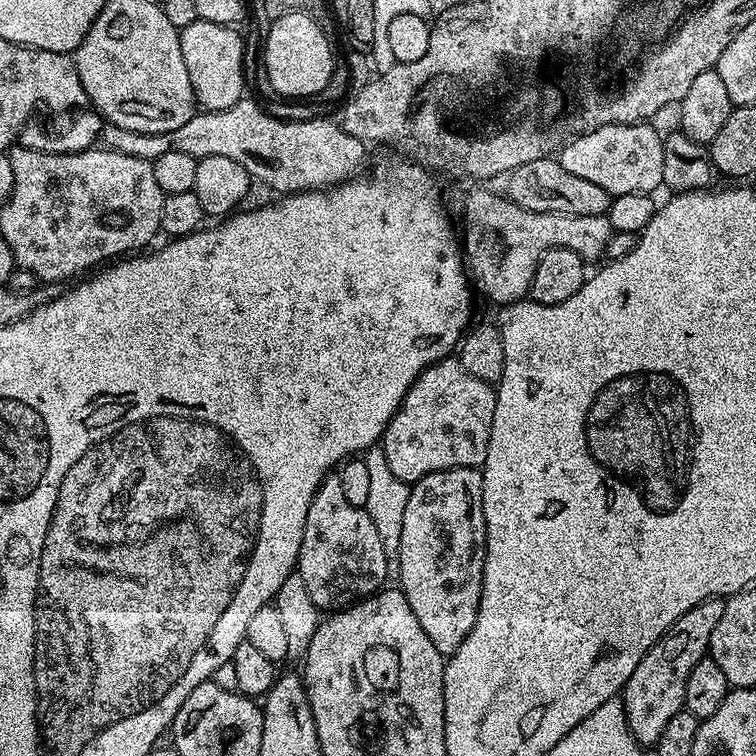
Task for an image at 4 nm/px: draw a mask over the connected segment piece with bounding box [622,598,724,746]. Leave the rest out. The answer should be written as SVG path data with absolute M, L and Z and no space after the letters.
M717 598L707 600L682 614L674 626L658 643L638 662L634 674L624 683L622 699L626 710L626 722L630 734L642 746L654 746L666 730L666 722L674 718L674 714L684 711L686 698L686 678L690 678L690 670L705 659L710 634L714 634L714 626L722 619L724 600Z

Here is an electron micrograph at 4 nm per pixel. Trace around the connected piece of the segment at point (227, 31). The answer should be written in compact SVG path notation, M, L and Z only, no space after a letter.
M196 20L190 26L180 29L182 58L186 58L186 71L190 74L190 86L196 95L197 105L203 111L226 110L234 106L245 95L244 92L244 40L235 27Z

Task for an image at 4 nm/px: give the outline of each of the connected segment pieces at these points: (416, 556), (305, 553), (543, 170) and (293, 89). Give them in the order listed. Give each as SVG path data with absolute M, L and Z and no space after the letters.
M451 468L434 474L426 474L411 485L409 501L402 515L400 546L400 572L398 587L403 592L414 618L422 622L426 638L434 642L440 655L453 656L462 646L466 634L478 618L478 606L482 598L484 581L484 539L487 538L486 522L482 510L482 482L484 474L480 468Z
M329 474L324 477L324 483L318 486L310 502L310 510L306 510L298 575L306 586L306 594L310 594L310 602L314 602L316 608L328 614L349 608L351 604L357 604L359 600L365 600L368 596L375 596L389 579L386 553L382 548L381 539L378 538L377 527L371 522L366 508L355 508L350 506L350 502L346 502L339 475Z
M551 155L538 158L534 162L526 162L526 166L518 166L507 173L508 189L506 195L522 210L534 210L538 214L570 214L571 216L607 216L612 197L602 186L577 178L562 170L559 159Z
M286 14L271 21L272 29L264 40L264 68L268 71L268 84L280 96L317 96L323 93L324 87L330 82L338 64L332 57L332 44L317 21L311 20L306 14Z

